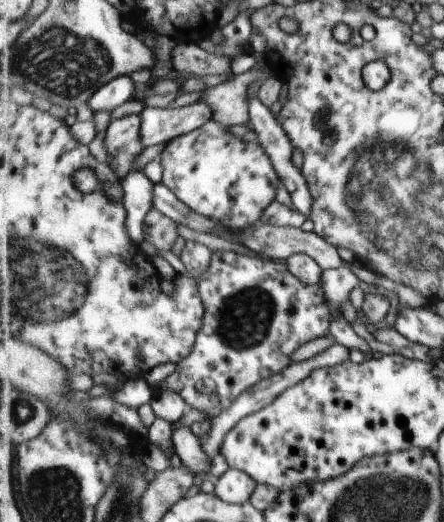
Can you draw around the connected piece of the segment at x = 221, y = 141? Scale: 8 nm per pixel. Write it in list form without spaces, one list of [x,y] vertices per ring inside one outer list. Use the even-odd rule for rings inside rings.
[[[214,119],[166,144],[161,164],[161,182],[181,201],[236,232],[259,224],[263,211],[277,197],[280,177],[264,147],[258,141],[241,141]]]

